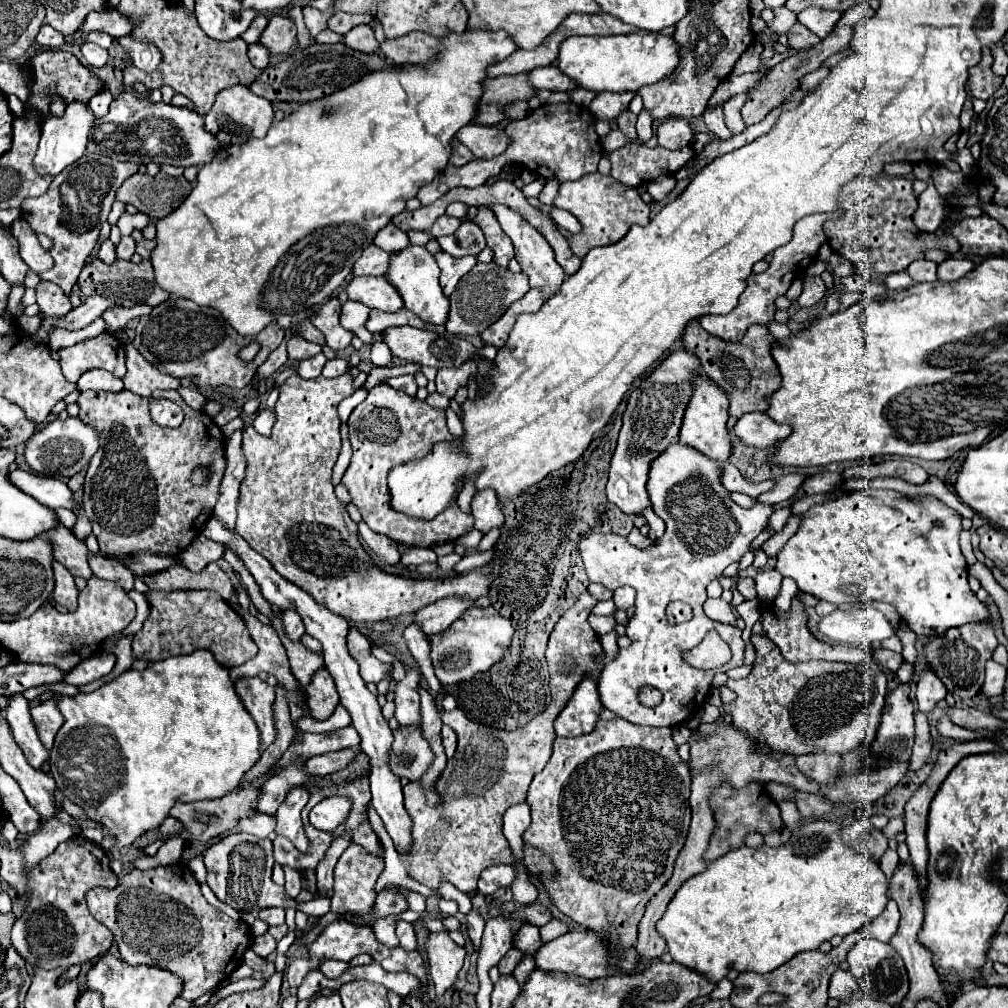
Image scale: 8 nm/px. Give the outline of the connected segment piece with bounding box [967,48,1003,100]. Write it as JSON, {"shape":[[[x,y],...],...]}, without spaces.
{"shape":[[[983,50],[983,58],[981,58],[981,64],[971,68],[971,78],[967,82],[967,88],[971,90],[973,98],[981,98],[981,100],[987,100],[989,96],[993,96],[993,92],[1001,86],[1003,78],[995,76],[993,70],[991,70],[991,64],[993,64],[993,54],[991,50]]]}

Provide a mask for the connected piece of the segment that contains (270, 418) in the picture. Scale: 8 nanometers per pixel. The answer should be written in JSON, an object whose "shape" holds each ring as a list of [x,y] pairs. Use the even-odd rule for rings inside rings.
{"shape":[[[263,408],[261,412],[257,412],[257,416],[255,416],[255,420],[253,420],[253,428],[255,428],[259,434],[269,436],[271,430],[273,430],[273,426],[275,426],[275,422],[277,422],[275,410]]]}

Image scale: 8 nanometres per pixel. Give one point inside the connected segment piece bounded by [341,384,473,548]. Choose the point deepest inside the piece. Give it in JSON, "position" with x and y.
{"position":[389,428]}

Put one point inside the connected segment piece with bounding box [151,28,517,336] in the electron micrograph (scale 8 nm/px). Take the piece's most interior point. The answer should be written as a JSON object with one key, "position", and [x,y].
{"position":[273,226]}

